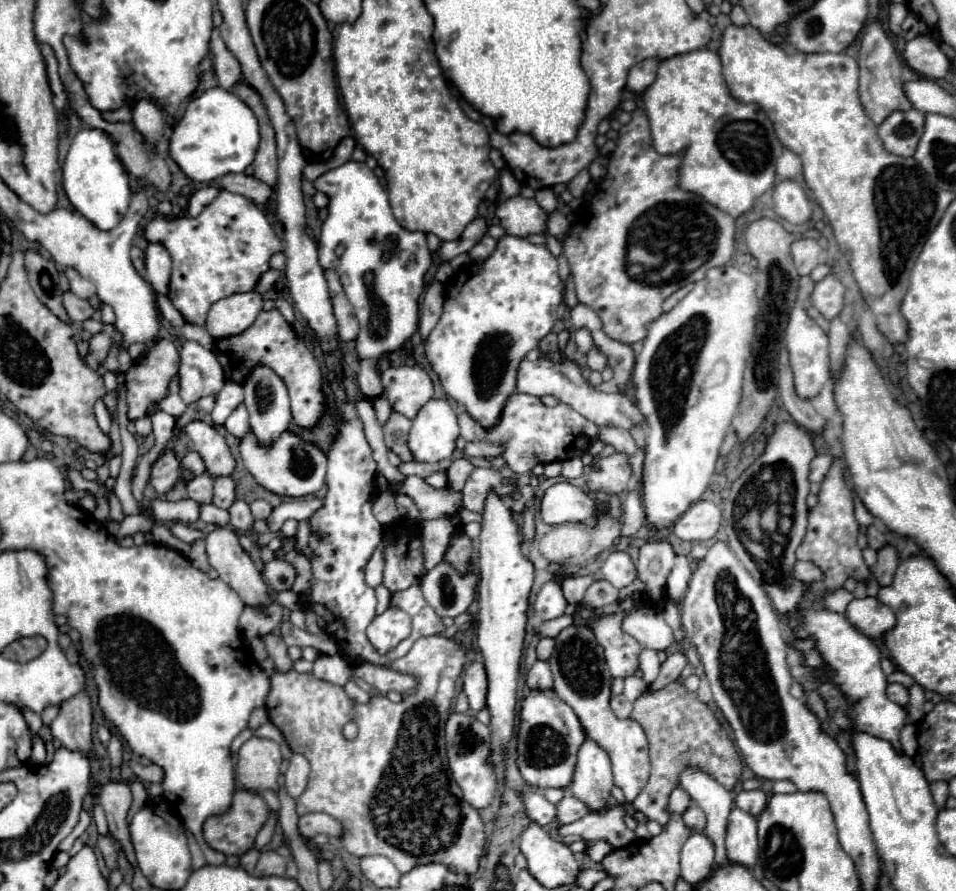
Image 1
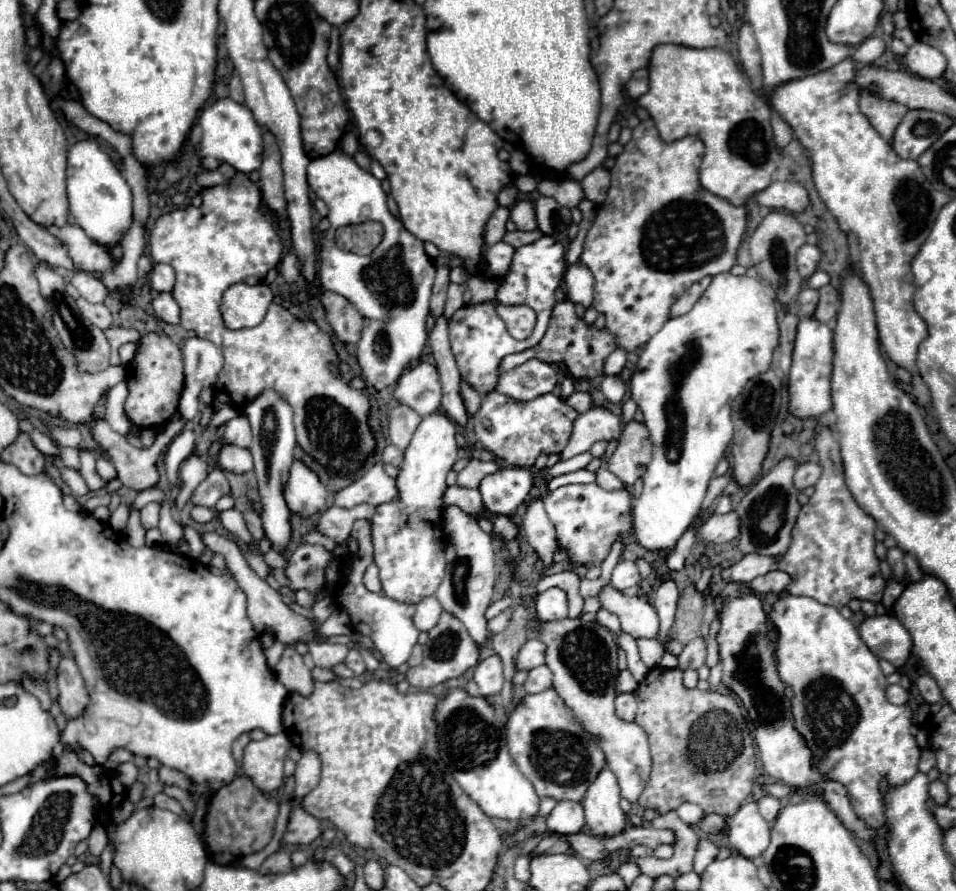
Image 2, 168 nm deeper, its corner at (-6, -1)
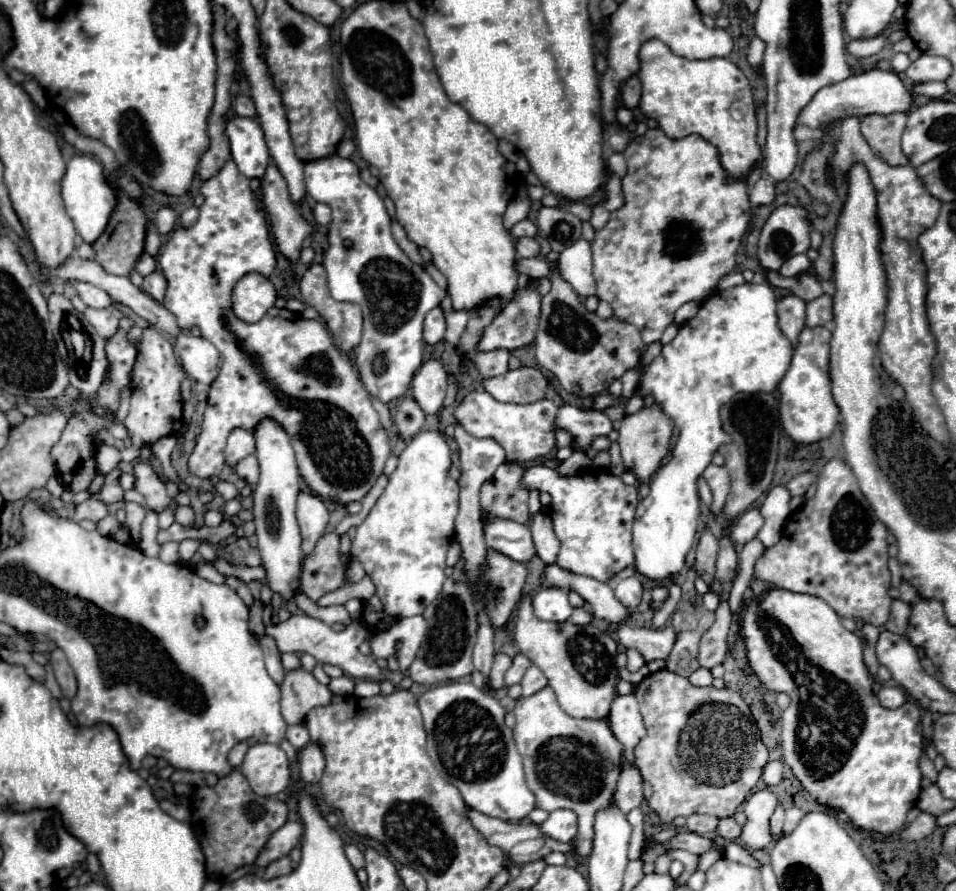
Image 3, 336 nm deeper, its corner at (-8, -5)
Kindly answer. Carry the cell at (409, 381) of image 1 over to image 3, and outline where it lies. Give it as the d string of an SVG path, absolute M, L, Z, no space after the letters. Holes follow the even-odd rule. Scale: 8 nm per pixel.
M437 360L425 362L417 370L411 384L413 400L425 414L439 414L439 410L443 408L445 392L447 392L447 372L443 364Z

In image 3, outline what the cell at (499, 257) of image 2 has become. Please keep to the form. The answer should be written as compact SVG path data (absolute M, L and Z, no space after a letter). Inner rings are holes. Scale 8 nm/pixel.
M517 258L515 260L515 270L519 274L527 274L531 278L547 278L551 268L545 260L541 258Z

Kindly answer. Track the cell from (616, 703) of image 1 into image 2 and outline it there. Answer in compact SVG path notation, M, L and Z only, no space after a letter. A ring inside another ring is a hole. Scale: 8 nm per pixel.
M617 694L617 698L615 698L615 714L625 722L633 722L635 712L637 712L635 696L633 694Z

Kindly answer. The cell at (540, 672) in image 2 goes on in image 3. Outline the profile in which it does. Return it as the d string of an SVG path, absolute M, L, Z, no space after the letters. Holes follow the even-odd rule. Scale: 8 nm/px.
M531 666L525 672L525 676L521 680L521 686L523 686L523 696L531 696L531 694L535 694L535 692L539 692L547 686L547 678L543 676L543 672L537 666Z

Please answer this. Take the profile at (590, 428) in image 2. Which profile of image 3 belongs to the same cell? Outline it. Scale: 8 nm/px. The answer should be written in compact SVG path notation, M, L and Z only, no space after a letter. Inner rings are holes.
M563 404L559 408L559 418L555 420L555 424L571 432L573 450L579 452L587 452L597 436L607 436L613 430L613 424L605 412L591 410L591 408L581 410L571 404Z

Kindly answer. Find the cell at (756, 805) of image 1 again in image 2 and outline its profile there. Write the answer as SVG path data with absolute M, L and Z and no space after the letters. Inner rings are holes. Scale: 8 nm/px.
M765 796L765 798L761 798L757 804L759 804L761 816L763 816L767 822L773 822L773 820L777 818L779 810L781 810L781 802L779 802L777 798L773 798L773 796Z

